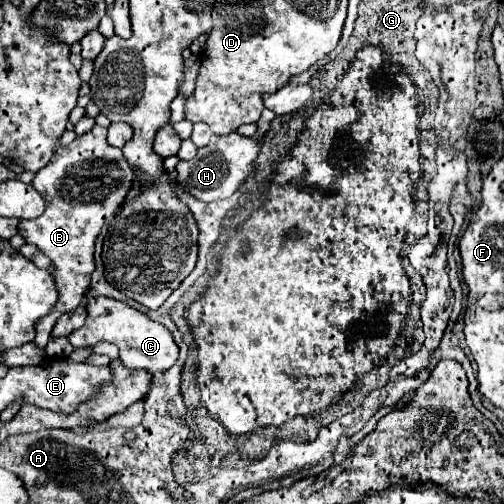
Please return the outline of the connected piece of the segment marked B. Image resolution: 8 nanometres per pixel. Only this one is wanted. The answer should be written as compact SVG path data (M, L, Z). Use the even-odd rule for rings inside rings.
M94 126L88 134L76 138L66 148L56 150L52 162L48 162L34 178L36 190L46 200L46 212L34 220L22 220L18 232L26 242L38 246L56 264L56 286L60 300L52 312L36 324L36 346L44 348L50 340L50 332L60 314L82 304L82 298L90 286L94 272L94 240L100 228L116 214L126 200L134 182L134 172L128 166L120 148L114 148L106 140L106 130Z

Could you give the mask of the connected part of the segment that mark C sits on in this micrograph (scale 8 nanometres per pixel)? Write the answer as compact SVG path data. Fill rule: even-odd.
M90 296L86 302L86 308L88 308L86 324L68 336L74 348L94 346L100 340L108 340L118 346L120 360L124 366L136 368L136 370L144 368L150 374L164 372L178 360L178 344L174 342L174 336L170 334L170 330L164 324L150 320L146 314L128 306L126 302L106 298L106 296Z

